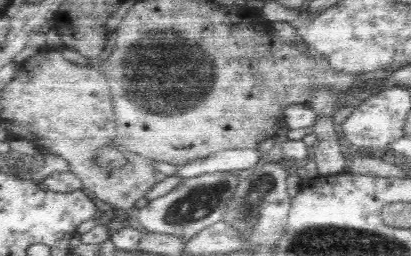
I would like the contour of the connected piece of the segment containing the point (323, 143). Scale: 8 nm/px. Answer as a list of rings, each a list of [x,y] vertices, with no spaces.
[[[324,118],[315,129],[318,140],[311,149],[311,159],[316,161],[319,174],[330,176],[342,173],[346,160],[333,124]]]

